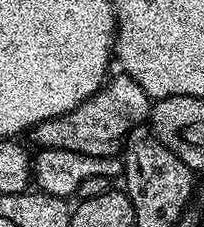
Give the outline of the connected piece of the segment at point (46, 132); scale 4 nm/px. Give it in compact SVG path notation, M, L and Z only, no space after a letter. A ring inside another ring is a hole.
M124 72L114 73L104 86L98 88L83 104L75 107L70 114L61 114L33 127L34 147L43 150L66 150L83 152L83 156L111 158L118 153L119 143L137 126L149 122L151 99L131 76Z

